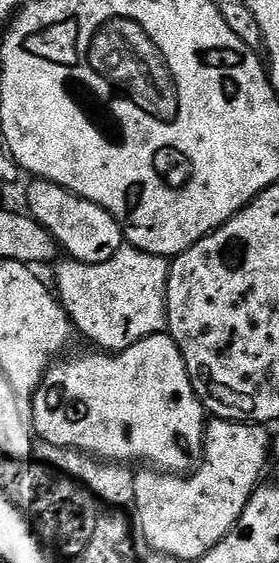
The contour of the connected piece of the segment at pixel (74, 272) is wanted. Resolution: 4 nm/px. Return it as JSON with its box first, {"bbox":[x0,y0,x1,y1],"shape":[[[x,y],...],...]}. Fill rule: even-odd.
{"bbox":[53,245,171,353],"shape":[[[125,245],[117,253],[113,253],[113,257],[109,257],[109,261],[101,261],[100,263],[78,263],[76,259],[70,257],[64,258],[62,261],[54,264],[55,283],[53,282],[53,291],[57,296],[59,303],[65,309],[65,313],[71,318],[71,326],[76,332],[79,331],[87,339],[92,339],[94,346],[104,353],[118,353],[129,349],[137,341],[141,341],[145,337],[153,337],[161,335],[167,331],[167,282],[169,281],[169,273],[171,272],[171,264],[164,256],[154,255],[148,251],[142,251],[136,247]]]}

